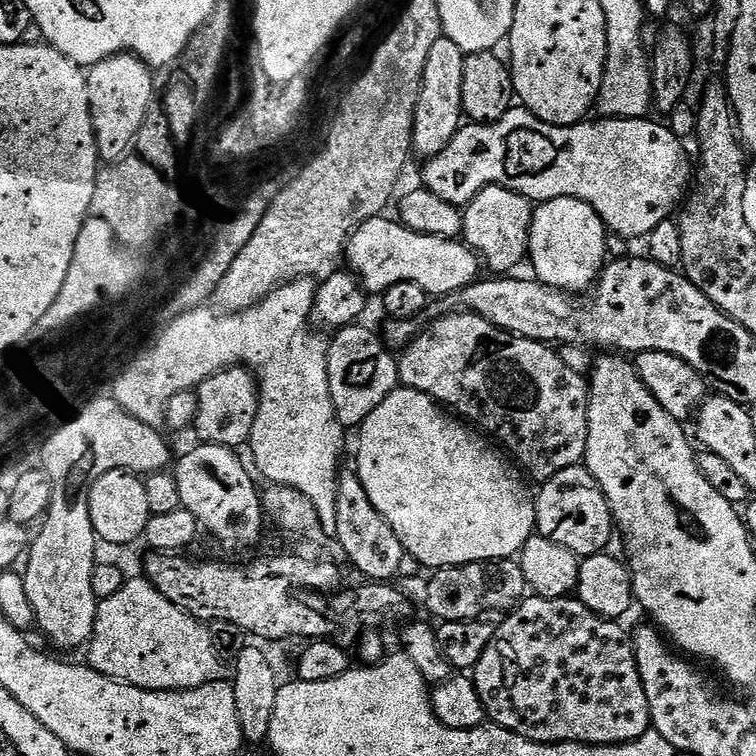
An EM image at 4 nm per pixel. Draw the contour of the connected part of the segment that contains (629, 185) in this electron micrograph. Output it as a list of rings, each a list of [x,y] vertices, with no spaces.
[[[514,106],[505,116],[498,118],[498,122],[493,124],[473,124],[465,123],[454,134],[454,138],[438,153],[437,156],[427,157],[424,168],[423,187],[429,188],[434,194],[438,194],[438,198],[444,199],[446,202],[457,206],[469,204],[476,195],[488,184],[497,184],[511,192],[522,194],[530,201],[543,202],[545,200],[553,200],[554,198],[578,198],[582,202],[589,204],[596,213],[602,218],[605,229],[609,233],[617,232],[620,236],[640,236],[646,238],[654,230],[654,226],[658,226],[658,222],[669,219],[683,205],[689,191],[690,185],[694,180],[694,164],[690,159],[687,150],[684,149],[684,141],[673,134],[667,123],[655,124],[652,118],[641,118],[638,120],[617,120],[615,118],[596,118],[593,124],[589,122],[581,122],[579,124],[571,124],[570,126],[554,126],[542,122],[533,112],[529,112],[523,106]]]

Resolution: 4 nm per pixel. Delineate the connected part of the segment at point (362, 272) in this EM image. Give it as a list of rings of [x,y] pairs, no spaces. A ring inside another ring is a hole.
[[[382,215],[362,222],[346,245],[347,267],[360,281],[365,293],[382,294],[390,286],[398,286],[398,282],[414,282],[422,286],[429,297],[436,298],[451,292],[459,294],[466,286],[476,283],[482,272],[482,261],[467,244],[459,239],[418,234],[399,219],[388,219],[387,215]]]

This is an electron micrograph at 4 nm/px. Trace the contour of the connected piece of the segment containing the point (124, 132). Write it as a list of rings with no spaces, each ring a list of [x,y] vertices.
[[[131,54],[111,56],[91,65],[87,73],[88,97],[96,135],[96,148],[100,151],[101,161],[115,162],[135,145],[146,108],[154,99],[152,73],[153,69],[149,65]]]

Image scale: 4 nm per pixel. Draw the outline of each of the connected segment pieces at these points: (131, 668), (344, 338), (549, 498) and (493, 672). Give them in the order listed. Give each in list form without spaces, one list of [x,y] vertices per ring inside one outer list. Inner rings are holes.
[[[146,578],[125,579],[118,594],[99,601],[87,650],[91,668],[142,690],[181,692],[230,676],[229,665],[214,650],[208,624],[162,598]]]
[[[357,322],[350,324],[346,328],[341,328],[335,333],[336,337],[331,337],[328,346],[328,373],[330,374],[330,398],[334,402],[334,410],[341,424],[345,429],[352,430],[363,424],[364,419],[370,414],[374,414],[374,410],[378,410],[378,406],[382,406],[382,402],[393,390],[400,384],[400,370],[398,360],[390,351],[387,344],[379,335],[376,336],[368,328],[363,328],[363,323]]]
[[[587,467],[558,470],[554,478],[543,481],[539,488],[534,496],[539,536],[558,542],[558,546],[566,546],[566,550],[574,550],[574,554],[581,558],[597,556],[609,547],[607,544],[612,540],[612,532],[614,536],[612,511],[600,483],[589,474]]]
[[[529,595],[497,625],[494,638],[486,648],[482,658],[472,670],[472,677],[479,697],[486,706],[489,719],[500,728],[510,729],[519,736],[540,744],[629,744],[632,740],[642,738],[650,730],[650,706],[646,702],[646,690],[642,690],[642,678],[638,674],[638,666],[634,658],[632,632],[623,628],[620,620],[608,620],[604,616],[594,614],[579,598],[542,598]]]

